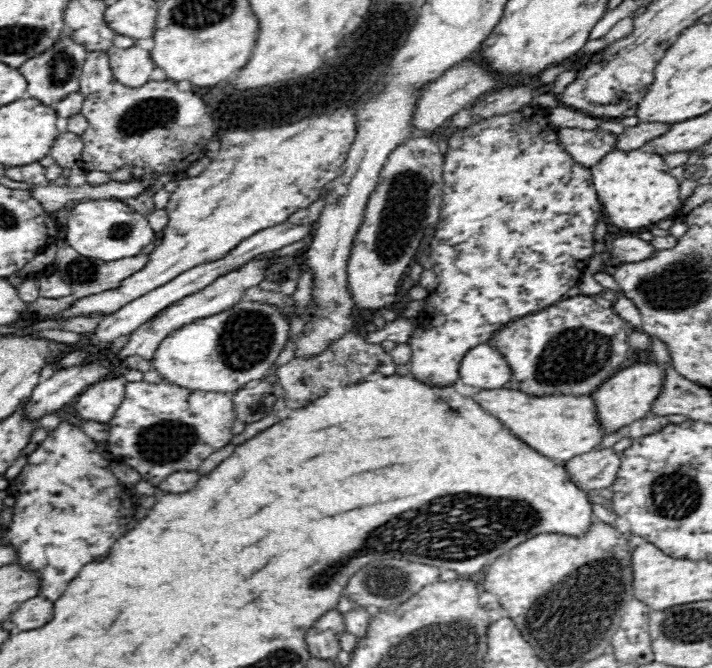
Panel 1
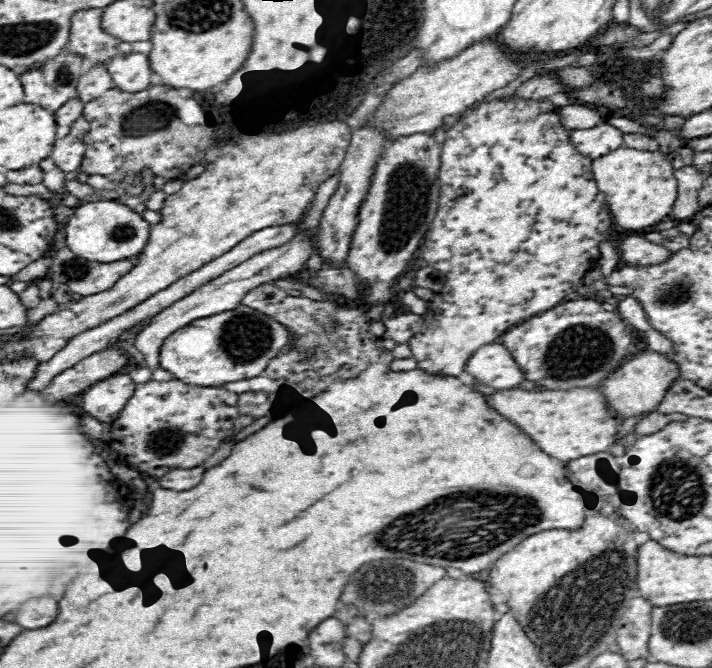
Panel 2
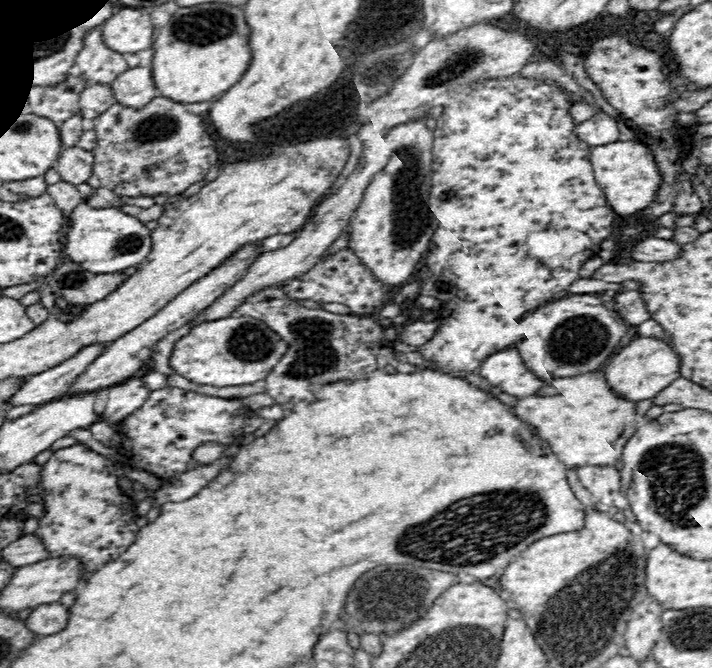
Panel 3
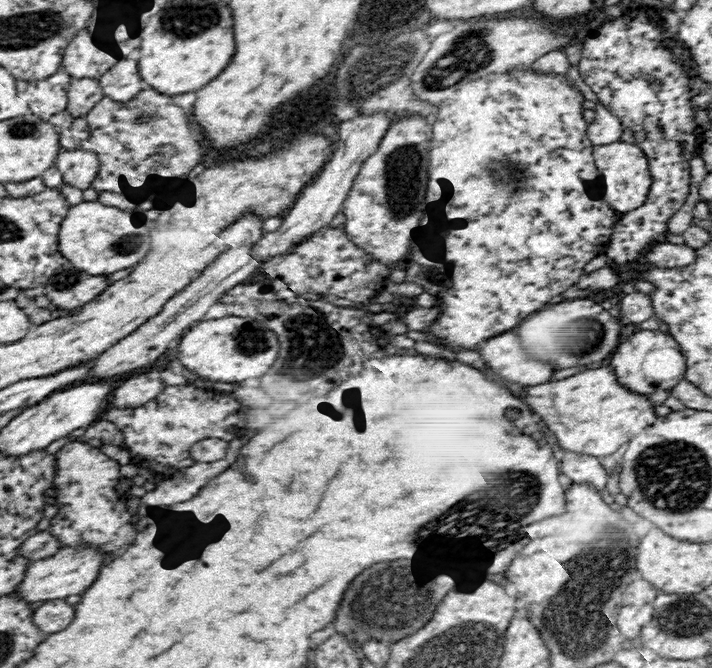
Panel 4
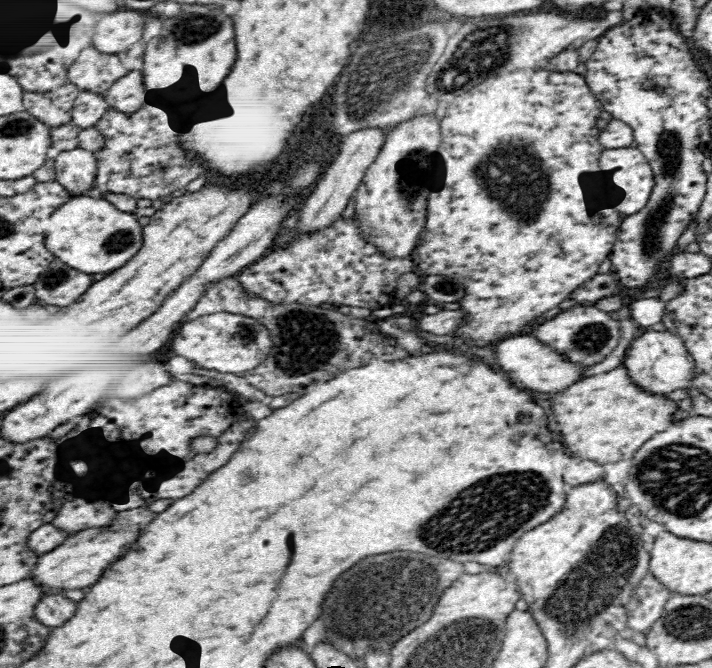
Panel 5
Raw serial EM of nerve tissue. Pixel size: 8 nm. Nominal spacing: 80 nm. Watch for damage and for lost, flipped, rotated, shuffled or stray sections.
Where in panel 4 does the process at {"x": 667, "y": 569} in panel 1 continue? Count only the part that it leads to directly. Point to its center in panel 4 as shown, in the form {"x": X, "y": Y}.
{"x": 673, "y": 566}

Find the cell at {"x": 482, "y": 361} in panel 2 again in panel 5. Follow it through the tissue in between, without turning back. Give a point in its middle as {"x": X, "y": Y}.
{"x": 540, "y": 368}

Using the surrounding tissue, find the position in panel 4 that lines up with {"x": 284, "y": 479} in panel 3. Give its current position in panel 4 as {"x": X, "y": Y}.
{"x": 284, "y": 477}

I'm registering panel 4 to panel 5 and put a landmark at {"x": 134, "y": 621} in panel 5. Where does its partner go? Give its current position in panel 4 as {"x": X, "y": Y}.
{"x": 140, "y": 626}

